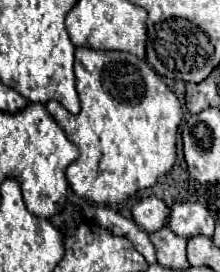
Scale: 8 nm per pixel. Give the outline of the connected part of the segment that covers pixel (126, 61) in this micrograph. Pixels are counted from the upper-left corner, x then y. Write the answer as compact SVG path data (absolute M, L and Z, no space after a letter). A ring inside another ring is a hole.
M78 46L76 48L76 90L82 102L80 114L70 114L66 108L50 100L46 104L50 116L66 130L68 138L80 148L80 156L66 168L70 188L90 202L118 204L134 196L138 190L152 188L160 176L164 176L176 162L176 134L182 122L182 106L168 84L148 66L146 60L122 52L122 50L96 50Z

